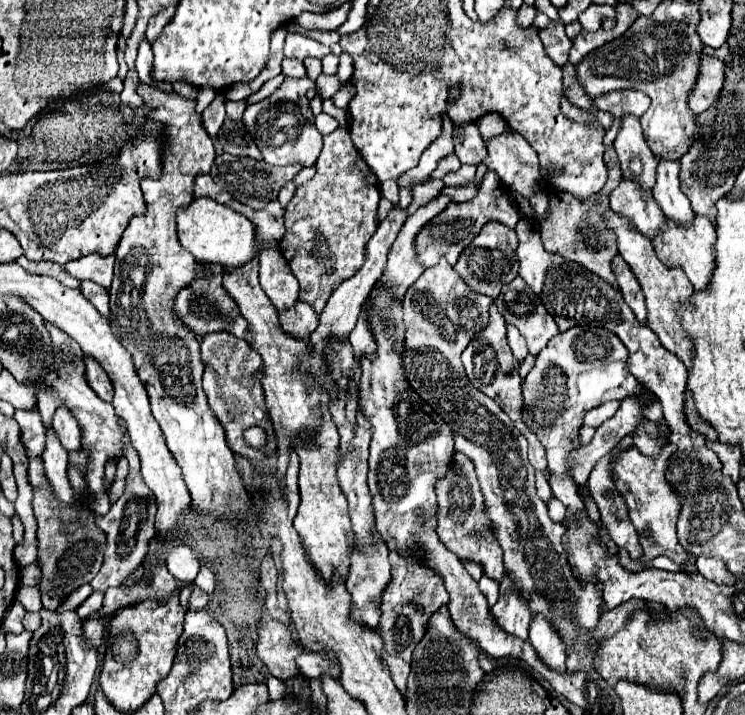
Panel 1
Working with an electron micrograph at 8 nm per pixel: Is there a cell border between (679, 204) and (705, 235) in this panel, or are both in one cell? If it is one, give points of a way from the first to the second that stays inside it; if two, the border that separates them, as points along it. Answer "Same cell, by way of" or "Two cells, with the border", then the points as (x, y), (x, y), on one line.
Two cells, with the border (666, 220), (674, 221), (674, 224), (683, 224), (686, 228), (689, 228), (694, 223), (696, 215)

